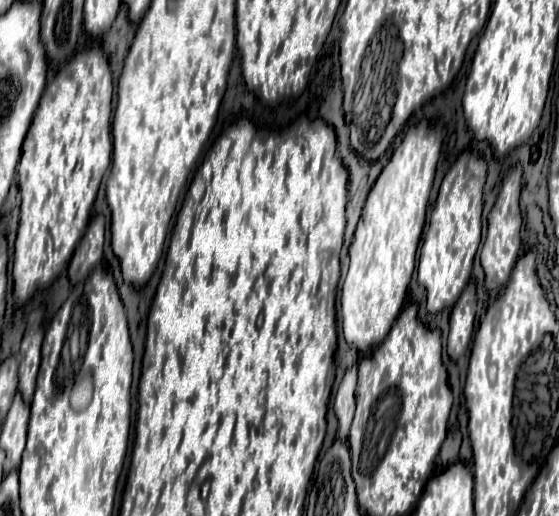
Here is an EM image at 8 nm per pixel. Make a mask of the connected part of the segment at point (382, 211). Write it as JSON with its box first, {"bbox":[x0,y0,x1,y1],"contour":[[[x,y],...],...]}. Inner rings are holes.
{"bbox":[341,122,443,352],"contour":[[[423,122],[409,128],[365,202],[355,230],[355,240],[349,250],[351,266],[341,294],[343,334],[359,352],[369,352],[385,340],[405,304],[407,286],[415,270],[419,238],[425,226],[427,202],[441,154],[441,142],[443,130],[429,128]]]}

